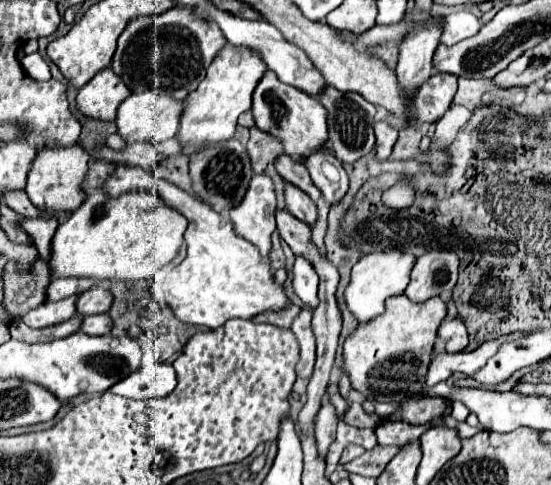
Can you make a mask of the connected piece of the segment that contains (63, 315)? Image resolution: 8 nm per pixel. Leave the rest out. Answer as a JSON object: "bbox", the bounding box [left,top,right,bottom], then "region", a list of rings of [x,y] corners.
{"bbox":[23,296,77,328],"region":[[[77,296],[65,298],[61,302],[41,304],[39,308],[27,312],[23,322],[29,328],[47,328],[47,326],[55,326],[55,324],[61,324],[61,322],[67,322],[69,318],[75,316],[75,300],[77,300]]]}

